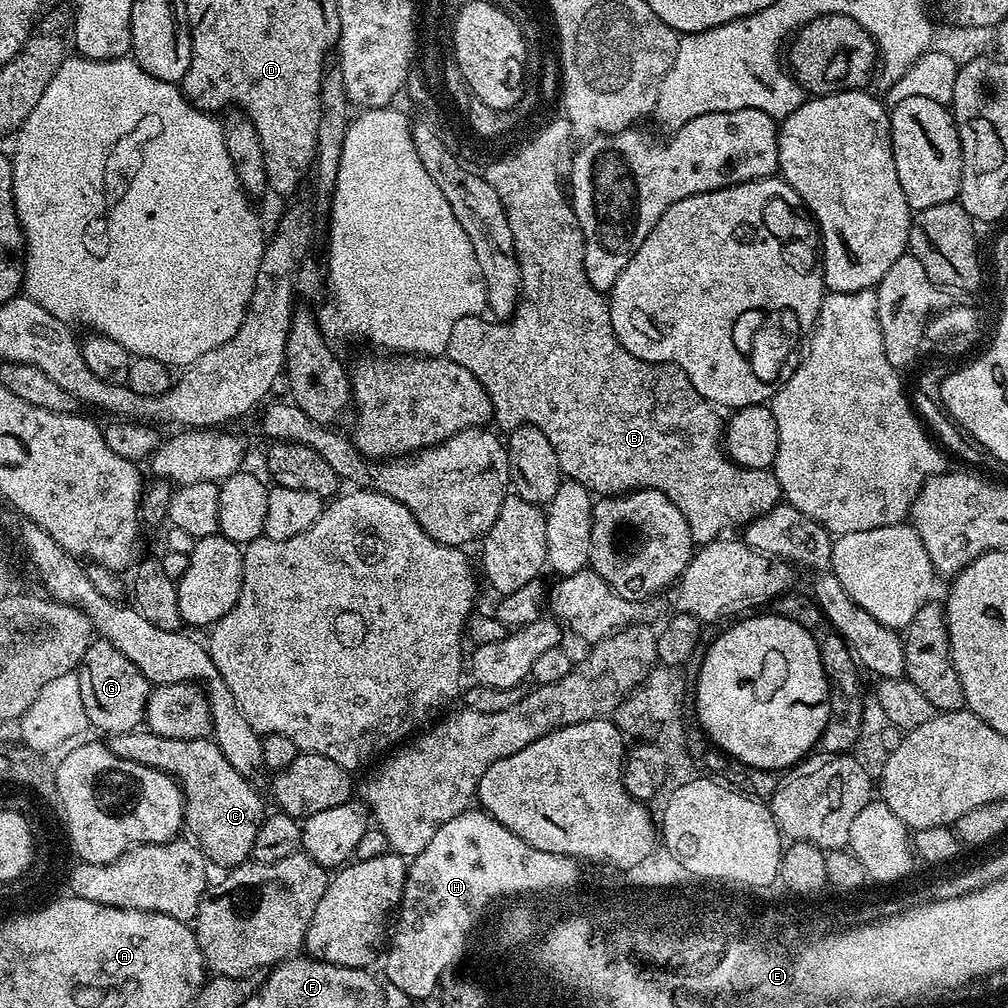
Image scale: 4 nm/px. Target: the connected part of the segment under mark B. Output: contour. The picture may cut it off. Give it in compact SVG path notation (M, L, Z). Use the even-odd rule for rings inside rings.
M565 123L552 124L551 128L548 128L548 131L544 132L544 135L540 136L535 144L520 152L519 156L513 156L510 160L496 164L496 167L491 168L491 171L488 172L488 182L490 182L490 186L494 186L494 190L498 190L498 198L502 198L502 206L508 212L510 234L514 234L514 250L520 263L520 301L516 307L516 313L507 322L497 322L492 318L484 320L483 315L458 318L458 322L454 322L454 330L450 330L450 342L446 355L449 360L458 362L458 366L466 366L466 370L470 370L470 374L474 374L474 378L478 378L478 382L482 382L492 403L495 423L500 423L504 430L518 428L521 424L532 424L538 430L542 430L542 434L546 434L546 438L550 438L550 446L554 446L554 454L558 454L560 471L567 479L579 480L593 493L604 496L635 492L637 488L658 490L662 494L666 494L666 498L670 498L670 502L674 502L674 506L678 506L678 510L686 518L686 522L690 526L693 545L708 544L714 539L731 533L728 532L731 528L743 529L745 524L766 514L774 505L781 503L780 484L776 481L775 471L766 468L744 468L740 464L735 464L728 457L722 443L722 420L712 413L715 411L710 407L708 401L702 398L702 394L698 394L698 390L694 390L690 378L682 369L676 367L675 364L651 364L634 358L634 354L630 354L626 350L626 346L622 346L622 342L618 342L612 329L612 319L605 293L594 290L594 286L590 286L590 282L586 278L582 226L578 226L578 218L574 214L566 192L558 189L554 182L556 175L552 161L555 159L557 147L561 141L564 141L565 135Z

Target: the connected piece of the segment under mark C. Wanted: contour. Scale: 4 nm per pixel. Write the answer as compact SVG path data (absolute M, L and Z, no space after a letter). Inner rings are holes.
M137 730L109 735L106 743L118 758L145 764L147 768L156 768L175 778L184 791L184 824L193 832L195 843L213 865L235 866L251 857L254 838L258 838L266 809L259 794L252 789L255 787L226 762L215 740L162 738L162 734Z

